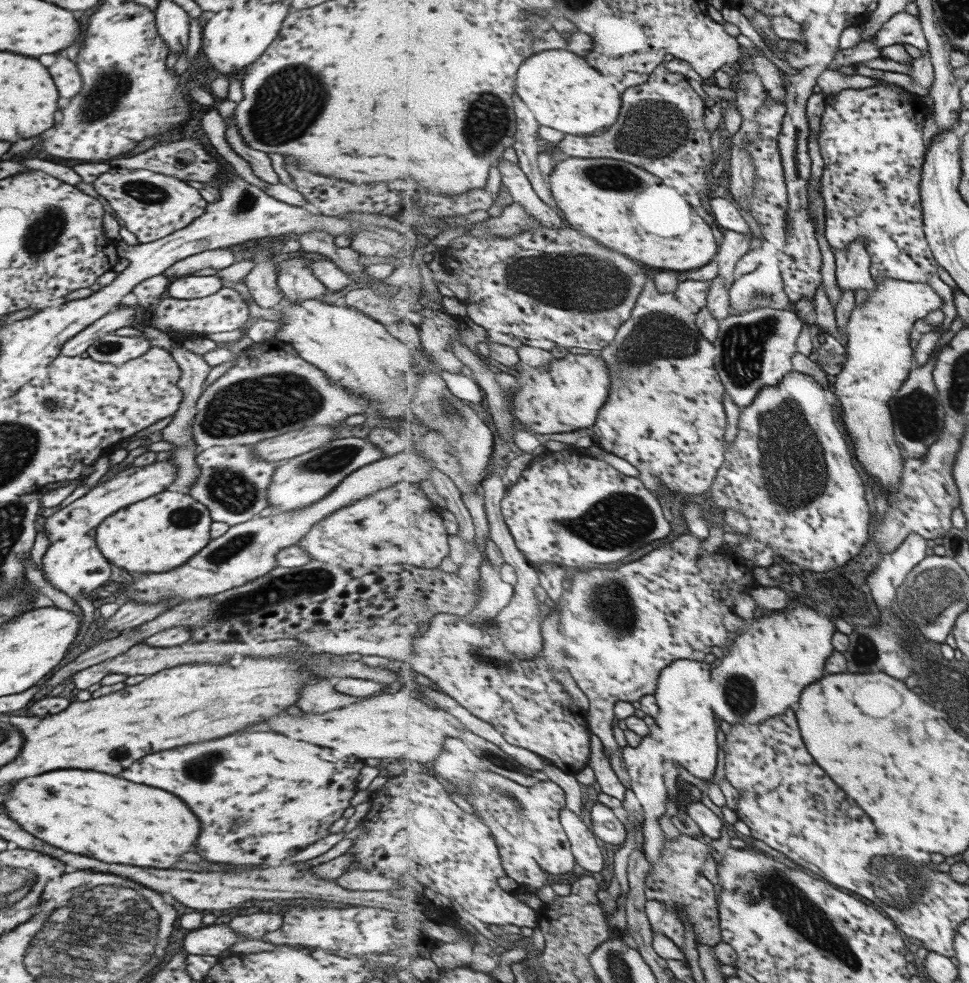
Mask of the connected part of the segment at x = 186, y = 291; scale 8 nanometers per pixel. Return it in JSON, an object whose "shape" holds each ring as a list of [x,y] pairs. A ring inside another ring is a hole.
{"shape":[[[216,274],[211,276],[185,275],[170,280],[164,296],[189,300],[209,296],[221,287],[221,279]]]}

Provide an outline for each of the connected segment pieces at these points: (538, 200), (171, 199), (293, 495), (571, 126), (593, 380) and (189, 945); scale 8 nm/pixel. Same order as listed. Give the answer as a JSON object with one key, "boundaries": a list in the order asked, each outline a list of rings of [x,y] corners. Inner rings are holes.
{"boundaries":[[[[503,159],[499,164],[503,184],[508,189],[515,203],[522,204],[530,215],[539,219],[543,226],[552,229],[560,229],[567,226],[565,220],[561,220],[558,211],[553,210],[537,193],[519,164]]],[[[110,167],[93,182],[95,192],[106,200],[107,209],[143,244],[170,235],[204,213],[206,200],[185,181],[145,169]]],[[[365,438],[333,439],[276,465],[266,490],[268,506],[276,506],[275,512],[289,512],[307,506],[323,498],[329,491],[333,491],[344,476],[381,458],[384,458],[381,450],[377,450]]],[[[547,50],[535,54],[519,68],[519,96],[529,104],[535,112],[537,120],[543,126],[551,126],[565,134],[590,136],[599,130],[599,134],[607,132],[619,118],[622,98],[619,88],[597,72],[589,62],[575,52],[569,50]],[[593,116],[609,116],[609,124],[597,124]]],[[[569,354],[563,360],[555,360],[551,366],[535,368],[519,364],[516,368],[519,389],[510,394],[512,411],[523,426],[537,434],[575,432],[579,428],[591,428],[598,419],[600,408],[611,393],[611,376],[607,361],[599,356],[575,356]]],[[[213,924],[192,929],[182,939],[182,950],[187,954],[217,956],[242,938],[227,924]]]]}

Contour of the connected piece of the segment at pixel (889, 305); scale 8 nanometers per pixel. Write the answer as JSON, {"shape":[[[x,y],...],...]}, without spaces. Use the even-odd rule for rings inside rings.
{"shape":[[[895,278],[877,279],[878,287],[869,291],[867,302],[855,306],[851,313],[851,321],[847,325],[846,347],[848,361],[841,374],[833,378],[833,390],[842,405],[842,420],[848,434],[855,441],[856,455],[864,470],[878,482],[875,494],[888,492],[887,502],[891,502],[891,494],[896,494],[901,486],[901,478],[905,472],[905,458],[897,442],[893,415],[890,409],[891,399],[901,390],[903,383],[915,366],[911,348],[911,340],[915,336],[913,326],[917,320],[924,319],[935,310],[941,311],[945,304],[943,298],[925,282],[907,282]]]}

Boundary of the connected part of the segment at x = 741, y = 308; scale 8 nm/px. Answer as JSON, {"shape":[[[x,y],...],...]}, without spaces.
{"shape":[[[751,272],[741,276],[730,286],[730,297],[733,309],[741,315],[759,308],[775,310],[797,310],[785,292],[781,272]]]}

